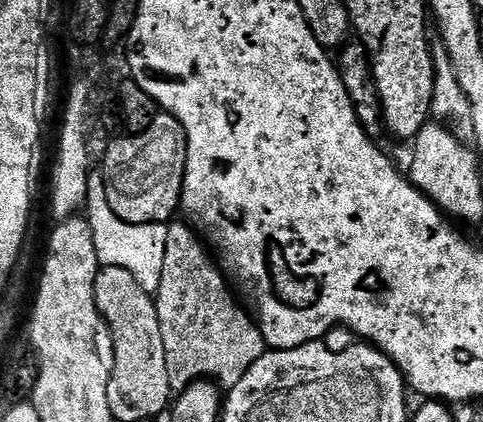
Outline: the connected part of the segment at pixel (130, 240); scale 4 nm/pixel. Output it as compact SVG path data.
M91 169L88 180L88 192L84 205L86 219L90 224L96 247L97 260L101 267L118 266L128 271L146 293L155 295L160 286L164 270L165 247L167 246L169 225L158 223L134 224L117 218L108 203L107 188L101 169Z

